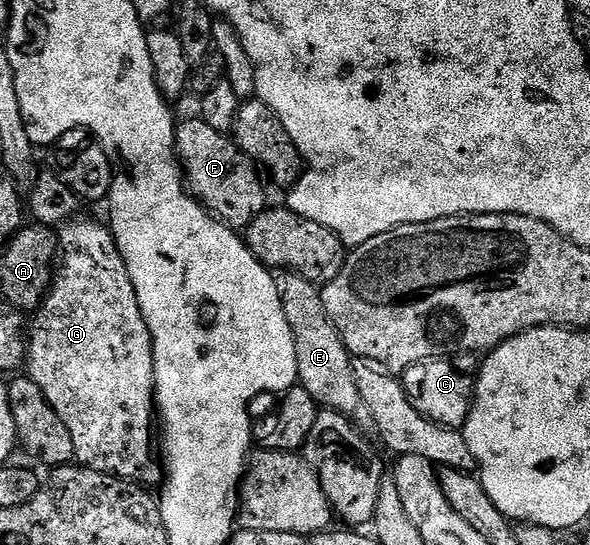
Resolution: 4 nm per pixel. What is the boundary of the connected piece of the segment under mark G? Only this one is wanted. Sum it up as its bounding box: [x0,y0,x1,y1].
[26,218,165,484]

